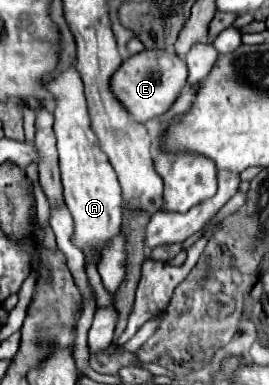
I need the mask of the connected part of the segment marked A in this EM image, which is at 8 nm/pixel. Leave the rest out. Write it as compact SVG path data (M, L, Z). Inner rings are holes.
M70 67L46 85L54 97L54 133L58 139L64 201L74 217L74 245L78 245L84 253L94 249L102 251L108 239L114 237L122 225L122 197L116 173L112 171L106 155L100 151L98 137L92 131L80 73Z

